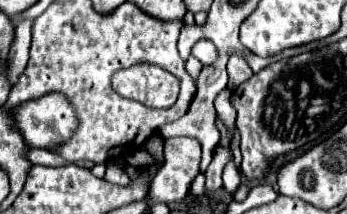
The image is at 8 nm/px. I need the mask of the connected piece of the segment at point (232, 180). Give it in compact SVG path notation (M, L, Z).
M231 160L225 167L223 174L223 187L225 191L232 194L240 185L240 176L238 170L235 168L234 161Z

